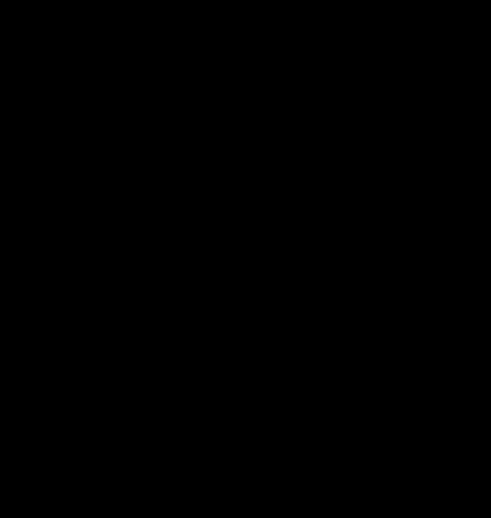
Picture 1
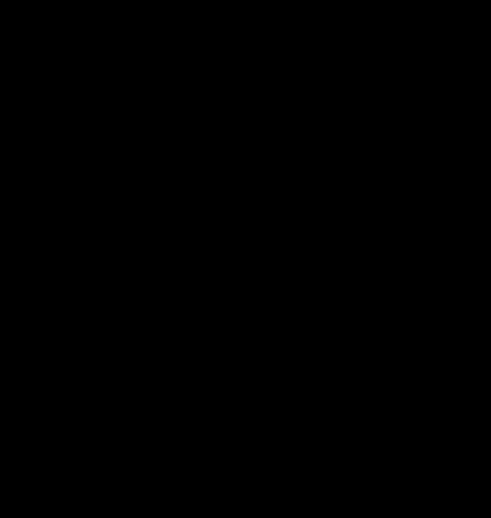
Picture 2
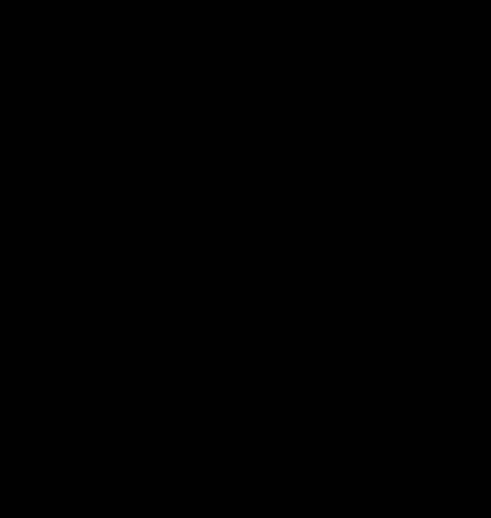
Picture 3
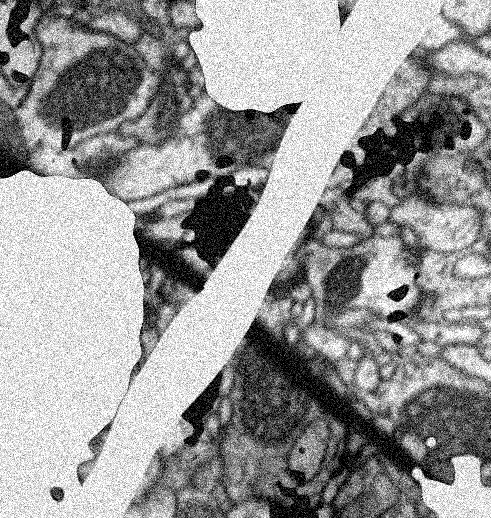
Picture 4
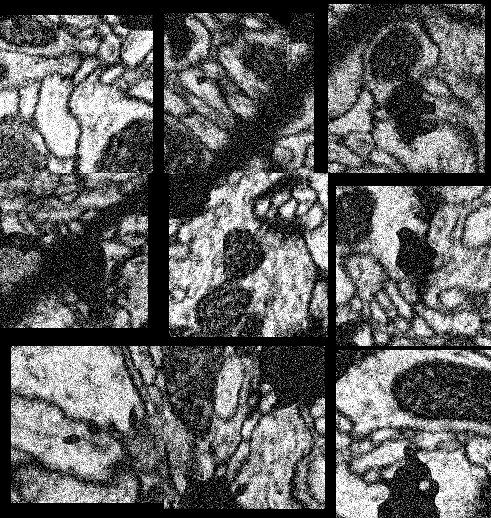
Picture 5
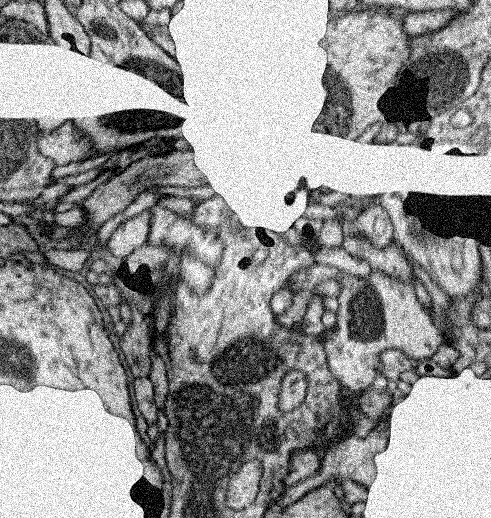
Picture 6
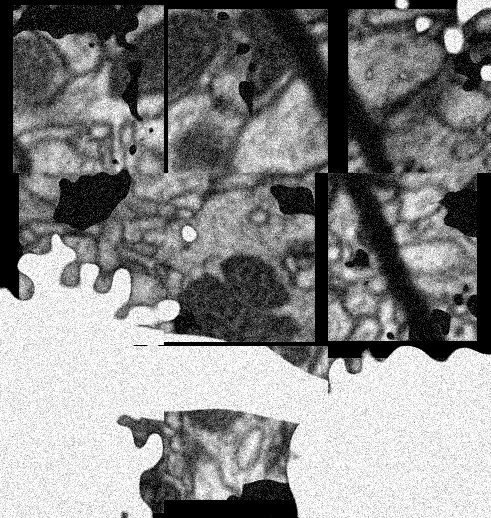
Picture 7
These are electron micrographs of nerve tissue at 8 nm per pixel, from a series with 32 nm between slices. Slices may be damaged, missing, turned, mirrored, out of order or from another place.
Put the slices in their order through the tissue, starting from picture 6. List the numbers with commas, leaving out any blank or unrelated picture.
6, 5, 4, 7

